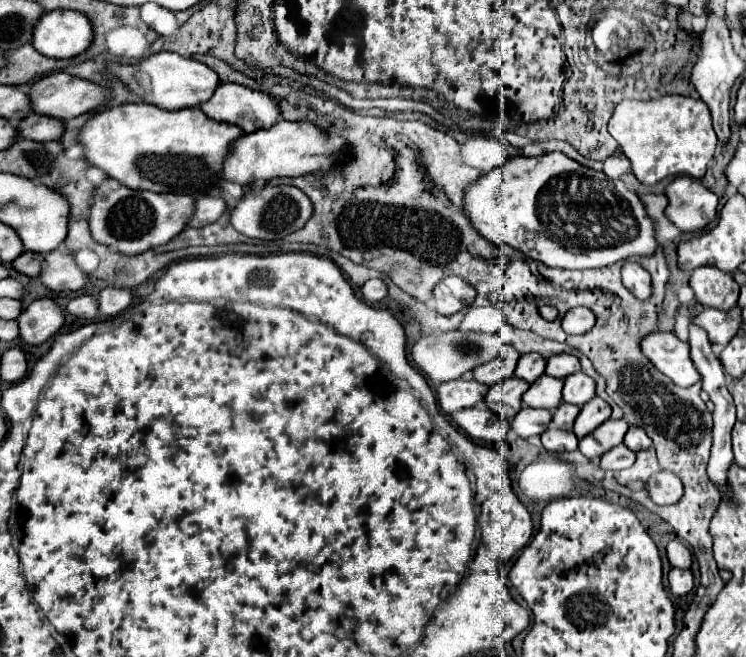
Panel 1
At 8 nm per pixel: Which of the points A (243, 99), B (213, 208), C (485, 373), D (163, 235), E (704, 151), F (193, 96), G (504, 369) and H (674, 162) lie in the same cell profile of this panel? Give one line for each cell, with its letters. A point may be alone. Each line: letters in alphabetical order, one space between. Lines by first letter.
A
B
C G
D
E H
F

